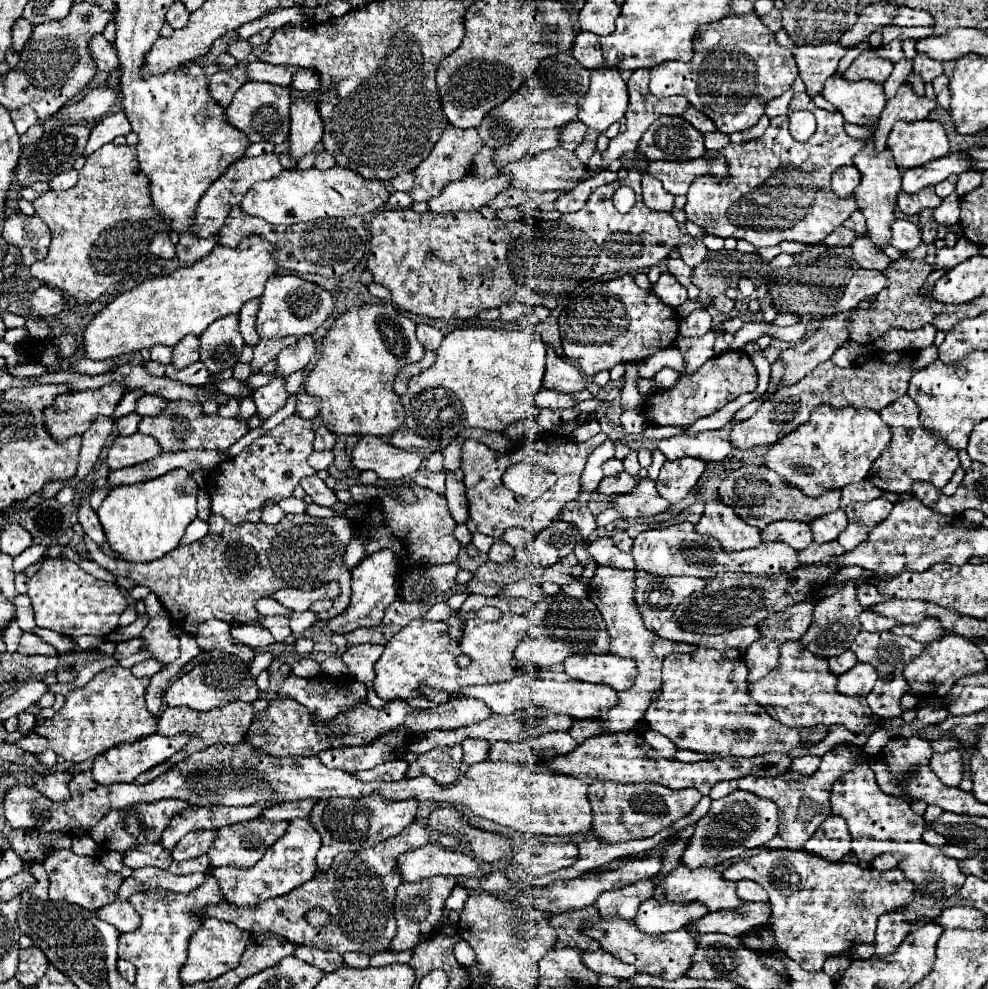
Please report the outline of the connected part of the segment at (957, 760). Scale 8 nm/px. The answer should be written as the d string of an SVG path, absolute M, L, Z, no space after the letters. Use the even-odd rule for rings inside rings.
M951 748L947 752L935 752L929 766L945 786L957 786L963 778L963 758L957 748Z

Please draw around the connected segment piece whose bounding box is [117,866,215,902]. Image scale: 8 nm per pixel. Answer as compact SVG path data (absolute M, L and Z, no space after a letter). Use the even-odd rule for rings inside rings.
M153 866L147 868L139 868L133 870L133 874L129 878L123 880L117 900L125 902L129 900L135 892L145 892L145 890L155 890L155 888L163 888L163 890L171 890L171 892L193 892L195 888L199 888L207 876L213 876L213 866L209 866L209 870L201 872L201 874L187 874L187 876L177 876Z

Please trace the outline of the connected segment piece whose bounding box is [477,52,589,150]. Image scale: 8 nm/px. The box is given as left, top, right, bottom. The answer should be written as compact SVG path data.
M561 52L551 58L545 58L541 60L539 68L533 72L533 76L527 78L513 96L509 96L503 104L493 108L483 118L477 132L483 138L485 146L497 150L503 144L515 140L525 128L565 126L577 120L577 104L585 96L587 86L589 86L589 70L579 66L571 54Z

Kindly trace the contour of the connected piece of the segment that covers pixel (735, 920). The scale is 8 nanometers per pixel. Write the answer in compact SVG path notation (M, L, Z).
M745 902L741 910L717 910L709 912L707 916L691 922L691 926L699 934L707 932L723 932L729 936L739 936L753 926L765 926L771 918L771 904L769 902Z

